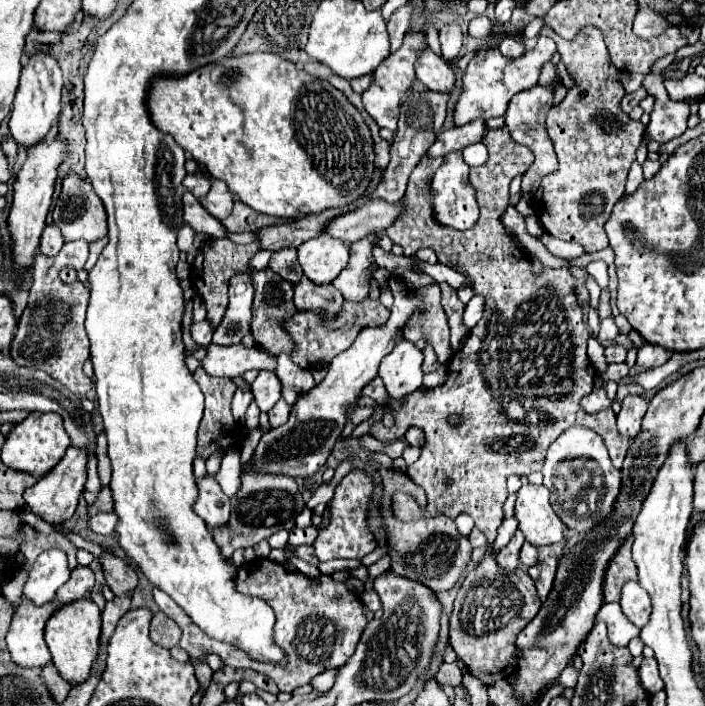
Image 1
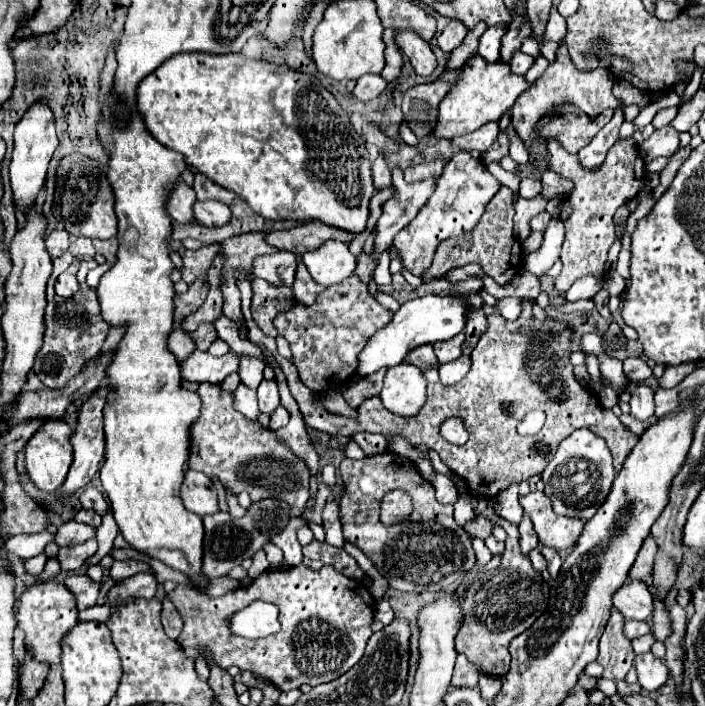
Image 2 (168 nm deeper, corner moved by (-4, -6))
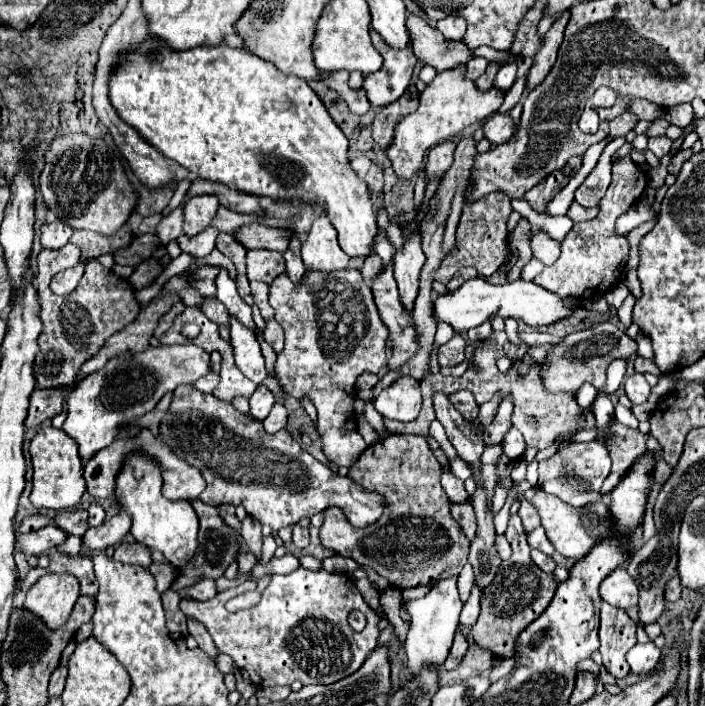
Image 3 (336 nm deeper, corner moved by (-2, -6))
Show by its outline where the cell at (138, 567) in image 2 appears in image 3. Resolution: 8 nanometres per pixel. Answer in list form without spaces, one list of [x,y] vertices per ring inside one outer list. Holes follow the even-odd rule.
[[[137,542],[119,544],[113,558],[123,562],[123,564],[139,564],[139,566],[145,566],[145,568],[151,566],[151,550],[143,544],[137,544]]]

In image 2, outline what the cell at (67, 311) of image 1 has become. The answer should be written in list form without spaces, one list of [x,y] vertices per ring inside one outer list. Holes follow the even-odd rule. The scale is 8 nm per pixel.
[[[77,238],[77,240],[73,240],[73,244],[67,248],[67,252],[61,258],[53,260],[53,274],[51,274],[51,278],[47,282],[47,310],[45,310],[47,330],[45,330],[43,348],[37,354],[37,360],[35,360],[35,366],[33,366],[33,372],[39,376],[39,380],[47,388],[61,388],[73,376],[77,376],[77,372],[81,372],[85,360],[89,360],[89,358],[93,358],[93,356],[97,356],[101,352],[101,346],[103,346],[103,342],[107,338],[107,332],[111,328],[101,318],[101,310],[99,310],[99,300],[97,300],[95,288],[89,288],[85,284],[87,272],[97,266],[95,260],[89,260],[89,262],[81,264],[81,276],[83,276],[83,280],[81,280],[81,290],[75,296],[61,298],[53,290],[53,284],[55,284],[57,276],[61,274],[61,270],[67,270],[69,264],[77,256],[83,256],[83,254],[95,254],[95,248],[91,244],[91,240],[89,238]]]

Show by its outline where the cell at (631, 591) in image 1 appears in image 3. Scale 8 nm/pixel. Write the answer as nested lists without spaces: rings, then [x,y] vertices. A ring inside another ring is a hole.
[[[617,568],[615,572],[611,572],[611,576],[607,576],[607,580],[603,580],[599,594],[611,606],[617,606],[623,610],[633,610],[639,604],[637,584],[631,580],[631,576],[629,576],[629,572],[625,572],[625,568]]]

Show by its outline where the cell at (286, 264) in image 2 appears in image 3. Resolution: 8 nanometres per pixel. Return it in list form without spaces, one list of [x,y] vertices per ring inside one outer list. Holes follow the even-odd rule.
[[[247,250],[247,278],[271,284],[285,272],[283,254],[271,250]]]

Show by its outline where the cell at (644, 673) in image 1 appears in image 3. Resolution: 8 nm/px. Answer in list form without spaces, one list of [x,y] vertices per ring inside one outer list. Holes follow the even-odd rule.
[[[653,642],[635,644],[627,652],[627,662],[631,666],[631,672],[635,672],[637,676],[649,676],[655,670],[659,658],[661,658],[661,650],[655,648]]]

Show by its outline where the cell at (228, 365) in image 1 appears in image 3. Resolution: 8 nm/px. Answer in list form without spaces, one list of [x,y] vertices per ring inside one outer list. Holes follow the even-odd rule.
[[[183,344],[183,346],[157,346],[157,348],[147,348],[143,352],[123,352],[119,356],[115,356],[113,360],[109,360],[101,370],[97,370],[95,374],[89,374],[87,378],[83,378],[77,388],[67,396],[67,420],[63,424],[63,430],[79,444],[79,456],[81,462],[87,464],[87,460],[91,460],[91,456],[95,456],[95,452],[107,448],[113,438],[117,436],[119,428],[125,424],[131,424],[133,420],[139,420],[145,412],[153,410],[157,406],[157,402],[167,394],[173,392],[179,384],[195,384],[199,378],[203,378],[207,372],[211,372],[211,358],[209,354],[193,344]]]

